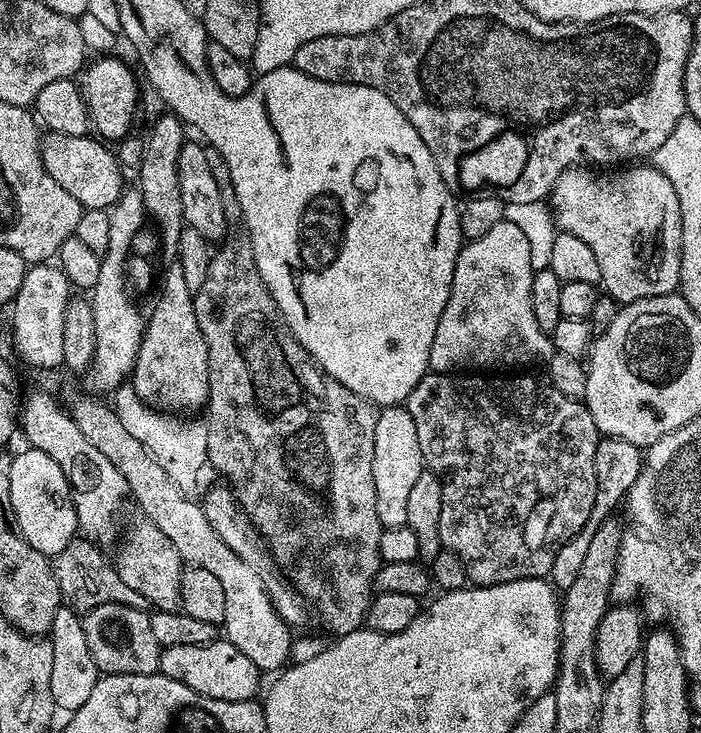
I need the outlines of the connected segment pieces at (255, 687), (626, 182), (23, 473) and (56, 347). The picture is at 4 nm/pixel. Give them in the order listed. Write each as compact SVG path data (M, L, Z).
M218 638L206 646L170 646L160 654L159 675L174 678L174 682L182 682L182 686L190 686L198 694L206 698L218 698L226 702L242 702L251 700L260 688L262 673L238 646L234 646L226 638Z
M588 166L567 168L558 178L550 193L550 211L552 219L559 231L574 234L574 238L582 238L590 250L594 250L594 258L598 258L598 270L600 271L600 284L607 295L612 296L617 305L623 306L641 300L647 296L671 296L678 288L678 194L674 194L674 186L667 174L655 166L649 168L636 168L640 166L624 166L619 170L593 170Z
M28 446L25 452L15 453L10 466L10 513L16 528L38 550L54 558L70 541L77 539L78 525L72 501L72 487L66 482L66 474L58 470L58 462L42 450Z
M52 262L33 264L26 278L22 278L22 290L18 290L16 299L10 305L12 311L12 340L16 343L16 352L32 368L60 368L64 362L62 354L62 334L66 327L68 301L73 299L74 289L59 266Z

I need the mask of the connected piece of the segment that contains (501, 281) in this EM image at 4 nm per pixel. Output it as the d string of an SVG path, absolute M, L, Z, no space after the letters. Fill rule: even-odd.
M502 219L498 226L482 234L482 238L467 241L454 266L454 282L446 310L442 310L442 318L438 318L434 346L430 346L429 369L449 374L457 370L524 370L527 364L543 365L548 361L554 349L551 335L540 329L530 306L532 273L530 246L514 222Z

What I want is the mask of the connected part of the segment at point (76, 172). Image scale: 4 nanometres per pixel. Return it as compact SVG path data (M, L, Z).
M48 132L43 137L40 157L54 182L62 186L76 199L83 209L103 208L111 209L113 204L124 193L126 181L120 173L120 164L111 152L107 143L87 136L71 136L61 132Z

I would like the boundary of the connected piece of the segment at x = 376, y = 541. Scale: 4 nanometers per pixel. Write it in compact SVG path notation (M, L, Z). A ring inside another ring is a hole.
M229 231L222 243L213 251L210 262L210 274L206 282L202 282L202 290L194 293L194 314L198 318L198 326L202 330L202 338L206 338L208 351L208 423L206 432L207 463L220 476L225 476L227 487L232 489L236 503L240 505L253 528L256 529L261 541L266 545L267 555L277 564L275 567L282 573L283 579L295 589L297 595L310 606L313 613L320 615L324 628L339 638L357 632L365 627L368 619L368 607L374 591L372 583L378 574L382 561L380 559L380 533L382 525L376 509L376 491L374 490L374 426L378 415L377 405L366 398L346 390L334 378L330 378L320 369L320 365L308 355L308 352L294 338L288 325L280 318L274 298L270 290L262 282L262 274L258 274L258 266L254 262L254 250L247 231Z

